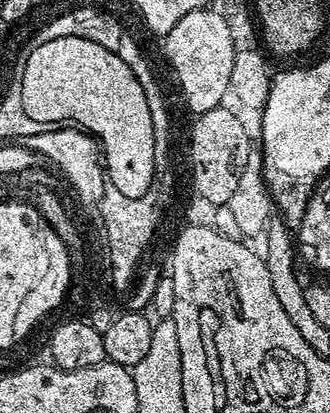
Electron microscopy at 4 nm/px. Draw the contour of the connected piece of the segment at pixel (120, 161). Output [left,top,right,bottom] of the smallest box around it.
[23,40,157,188]

